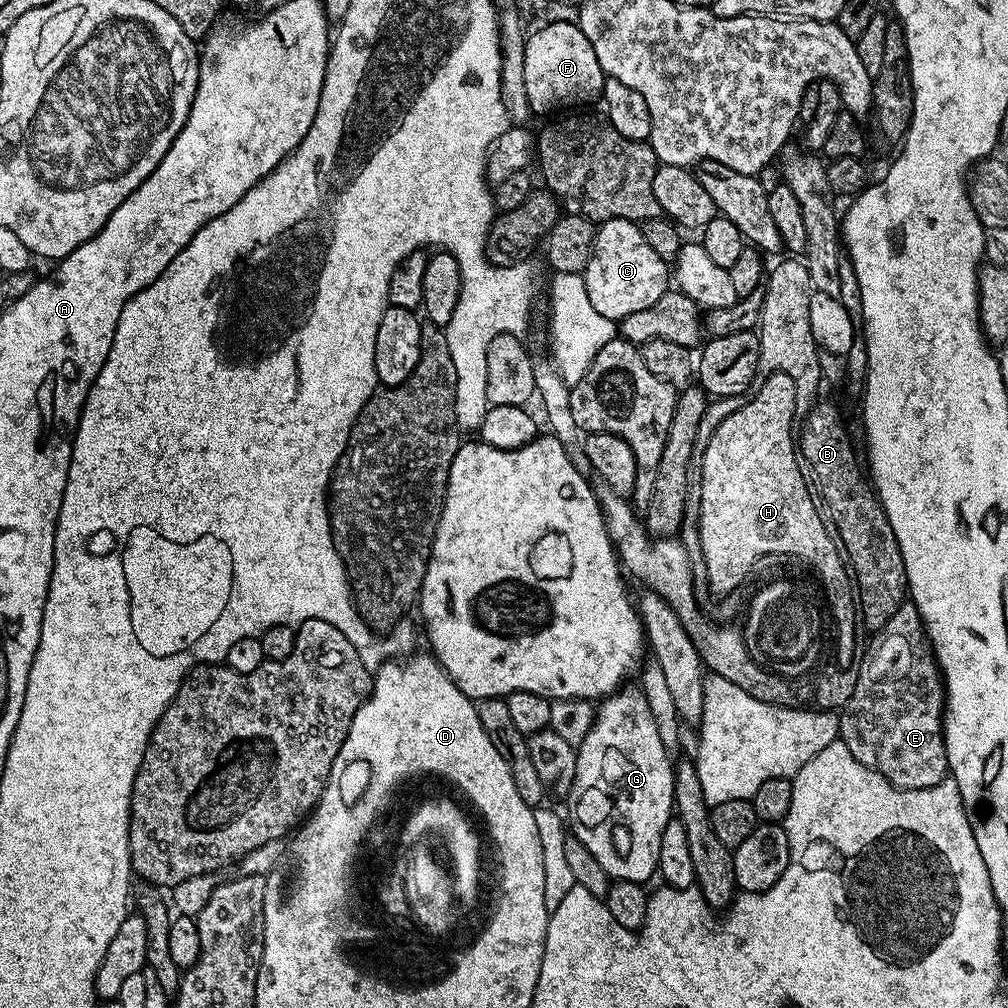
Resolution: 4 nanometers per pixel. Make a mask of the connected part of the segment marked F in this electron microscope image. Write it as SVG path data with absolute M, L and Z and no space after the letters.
M554 21L542 24L541 28L534 34L532 32L525 42L525 82L529 106L536 114L539 112L556 114L561 110L588 106L595 96L597 99L603 93L606 79L602 66L598 66L594 46L590 46L590 38L582 34L579 23Z

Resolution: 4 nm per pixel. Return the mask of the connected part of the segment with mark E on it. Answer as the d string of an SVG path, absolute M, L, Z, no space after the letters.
M911 602L903 604L894 614L894 618L890 618L890 622L886 622L886 626L880 629L878 635L873 640L876 641L873 642L872 649L865 654L864 661L862 661L863 656L859 661L859 664L861 664L856 672L854 690L839 713L839 739L843 740L844 745L850 750L850 754L854 754L854 758L858 762L862 762L862 766L870 766L870 770L882 774L882 778L886 778L896 788L909 788L910 790L929 788L938 782L942 782L949 775L946 742L944 741L944 677L940 675L940 667L936 664L936 656L932 652L932 644L928 641L928 635L924 629L924 620L918 614L916 605Z

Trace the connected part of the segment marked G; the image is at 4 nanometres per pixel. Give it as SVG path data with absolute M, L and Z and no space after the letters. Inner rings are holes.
M633 686L621 687L610 696L603 697L599 701L598 707L594 712L592 728L584 736L584 741L576 753L576 773L574 774L574 786L572 791L566 797L568 803L568 812L572 815L572 824L570 820L571 835L578 842L582 842L582 846L586 846L586 850L590 850L590 854L594 854L594 858L598 861L598 866L602 866L602 870L606 870L606 874L613 881L625 880L626 882L634 882L635 884L644 884L648 879L657 875L657 864L659 862L659 847L662 841L662 832L666 828L668 821L674 816L674 794L675 780L673 778L674 764L667 756L666 749L662 746L662 741L658 736L658 727L655 726L654 716L651 714L650 705L639 687Z

